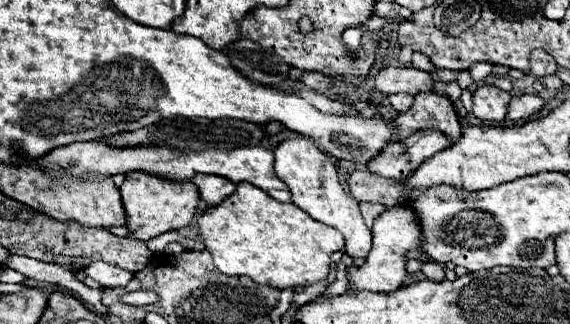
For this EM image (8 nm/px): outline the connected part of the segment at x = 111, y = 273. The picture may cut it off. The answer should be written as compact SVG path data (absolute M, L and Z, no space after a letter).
M93 262L85 268L85 274L93 280L97 280L101 286L105 288L125 288L129 284L129 280L133 278L133 272L123 270L115 264L107 264L107 262Z

